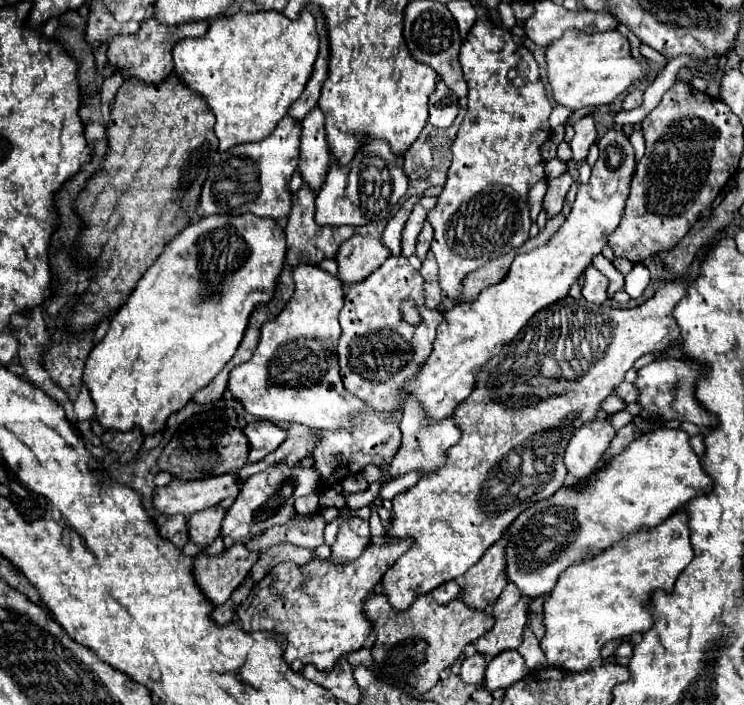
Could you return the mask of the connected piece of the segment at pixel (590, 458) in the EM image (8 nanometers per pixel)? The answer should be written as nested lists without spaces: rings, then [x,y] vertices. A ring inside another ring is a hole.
[[[596,417],[578,427],[576,433],[572,433],[564,453],[564,465],[568,469],[568,475],[572,479],[588,477],[596,467],[596,461],[600,461],[600,457],[606,453],[614,435],[616,433],[608,419]]]

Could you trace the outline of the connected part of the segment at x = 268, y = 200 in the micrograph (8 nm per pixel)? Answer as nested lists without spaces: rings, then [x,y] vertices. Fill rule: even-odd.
[[[284,117],[270,137],[258,143],[242,143],[226,153],[216,153],[208,179],[202,187],[198,215],[212,213],[260,213],[260,217],[278,219],[290,215],[290,177],[298,165],[300,123]]]

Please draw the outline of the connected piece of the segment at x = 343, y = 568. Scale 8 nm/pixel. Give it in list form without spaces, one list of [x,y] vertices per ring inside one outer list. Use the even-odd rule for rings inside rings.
[[[384,539],[384,543],[372,543],[356,561],[348,565],[334,565],[332,561],[310,561],[308,565],[302,565],[302,567],[288,565],[288,563],[278,565],[262,581],[254,585],[250,595],[238,607],[236,615],[242,623],[242,629],[246,633],[250,631],[284,633],[286,635],[284,661],[288,665],[298,659],[304,665],[312,663],[318,669],[332,669],[342,655],[362,649],[364,643],[368,641],[368,635],[372,633],[372,625],[362,611],[364,599],[368,597],[370,589],[378,585],[382,575],[396,563],[396,559],[406,553],[410,545],[412,545],[412,539]]]

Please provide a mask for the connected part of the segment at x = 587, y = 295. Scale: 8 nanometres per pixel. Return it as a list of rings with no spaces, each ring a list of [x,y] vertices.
[[[588,267],[586,269],[586,285],[582,289],[584,299],[590,303],[604,303],[606,287],[608,287],[608,279],[596,267]]]

